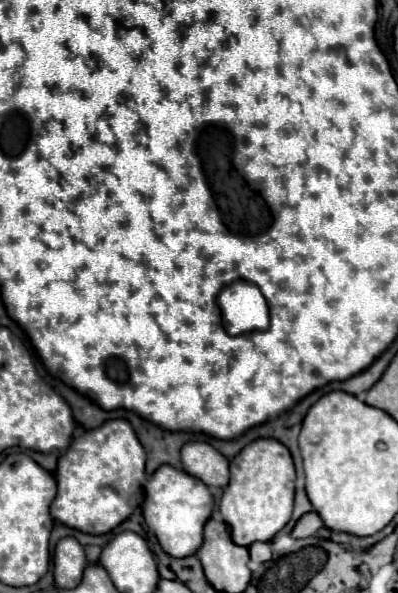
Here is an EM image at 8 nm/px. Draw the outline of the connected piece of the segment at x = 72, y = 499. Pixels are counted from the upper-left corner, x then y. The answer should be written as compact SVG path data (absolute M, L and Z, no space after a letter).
M109 419L71 443L67 453L59 459L55 479L59 491L51 503L53 519L59 519L67 527L101 535L125 521L133 513L135 505L141 505L145 485L145 449L129 421Z

